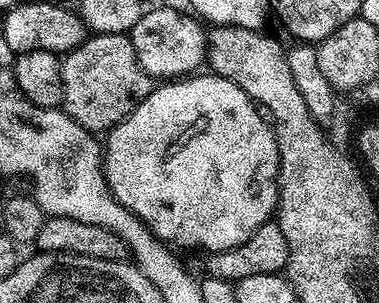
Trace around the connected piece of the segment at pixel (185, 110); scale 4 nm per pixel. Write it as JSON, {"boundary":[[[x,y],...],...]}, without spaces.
{"boundary":[[[186,75],[181,79],[170,79],[159,84],[150,92],[148,99],[141,101],[136,111],[132,111],[132,115],[128,115],[117,127],[109,130],[105,138],[107,141],[104,141],[102,173],[106,176],[106,185],[114,199],[139,220],[147,222],[159,241],[179,250],[206,249],[207,254],[212,254],[244,243],[259,226],[275,216],[278,207],[278,144],[271,122],[263,116],[259,106],[250,100],[250,96],[240,87],[236,87],[236,83],[213,75],[198,76]]]}

